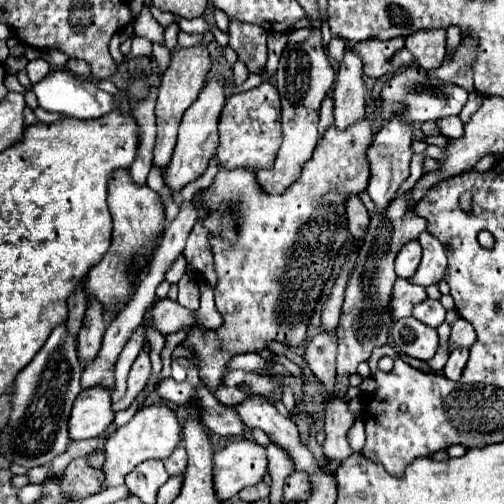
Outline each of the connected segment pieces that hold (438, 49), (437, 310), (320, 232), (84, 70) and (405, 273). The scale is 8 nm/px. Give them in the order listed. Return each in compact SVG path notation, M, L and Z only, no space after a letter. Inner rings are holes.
M434 29L434 31L418 31L406 37L406 47L414 55L414 61L418 67L430 71L438 69L446 55L446 31Z
M426 299L426 301L422 301L422 303L418 303L414 307L414 313L412 315L418 317L418 321L422 321L428 327L438 327L444 321L446 309L440 305L440 301Z
M368 119L354 123L352 127L340 131L334 125L326 131L326 135L318 141L312 159L304 165L302 177L286 189L284 195L268 195L256 183L256 177L248 169L220 169L212 187L200 193L208 213L220 211L226 213L232 205L232 211L238 213L238 241L236 245L228 245L220 237L210 237L214 265L218 273L216 285L216 307L224 319L224 325L216 331L200 331L194 327L184 341L186 345L196 349L196 357L200 361L200 379L202 383L214 391L222 383L222 373L226 371L226 363L240 353L256 353L266 349L268 341L278 341L290 347L300 347L306 341L306 327L310 315L314 313L322 287L330 277L334 255L348 239L346 229L346 207L344 201L352 193L362 193L368 185L368 161L366 149L372 143L372 129Z
M70 59L66 63L66 69L74 75L82 75L82 77L90 77L90 65L86 65L84 61L76 61L76 59Z
M418 241L406 243L400 249L398 259L396 259L396 275L402 277L402 279L410 279L416 273L418 265L420 265L420 255L422 255L422 251L420 251Z

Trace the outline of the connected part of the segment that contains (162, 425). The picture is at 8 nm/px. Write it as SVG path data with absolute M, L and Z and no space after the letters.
M150 405L150 407L142 407L140 411L136 411L134 419L130 423L126 423L124 427L120 427L108 441L106 441L106 461L102 465L104 471L104 483L102 487L116 487L124 483L124 477L142 461L148 459L166 459L180 443L180 425L178 419L174 415L172 409L168 409L166 405Z

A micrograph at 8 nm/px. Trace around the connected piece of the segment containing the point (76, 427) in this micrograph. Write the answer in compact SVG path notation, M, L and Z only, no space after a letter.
M90 387L78 395L70 413L70 441L82 441L104 433L114 419L110 409L110 391L102 387Z

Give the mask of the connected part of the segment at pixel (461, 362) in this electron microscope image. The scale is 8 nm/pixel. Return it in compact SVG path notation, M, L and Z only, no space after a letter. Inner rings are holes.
M464 347L456 349L456 351L448 357L448 361L446 361L444 375L446 375L450 381L458 381L460 375L462 375L462 371L464 371L464 367L466 367L466 361L468 361L468 349L464 349Z

